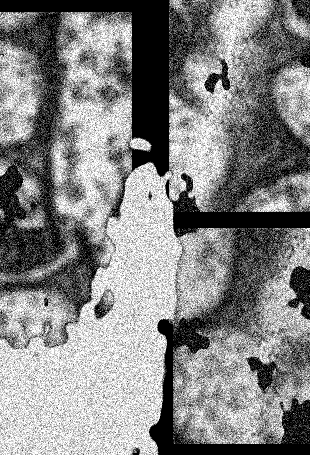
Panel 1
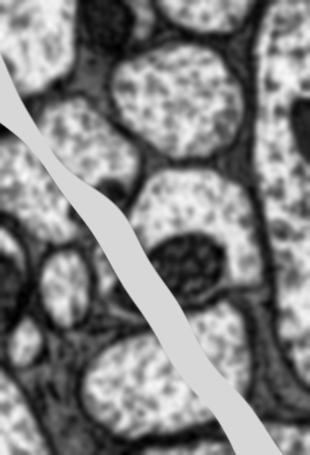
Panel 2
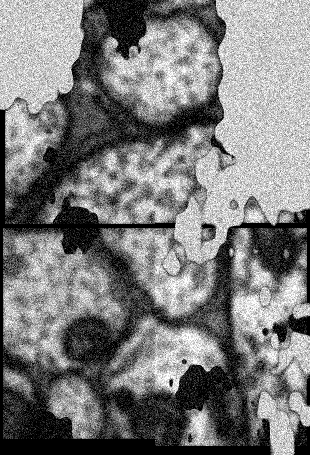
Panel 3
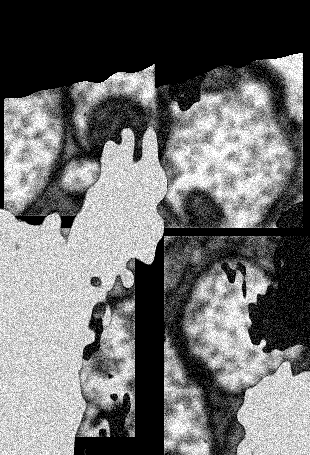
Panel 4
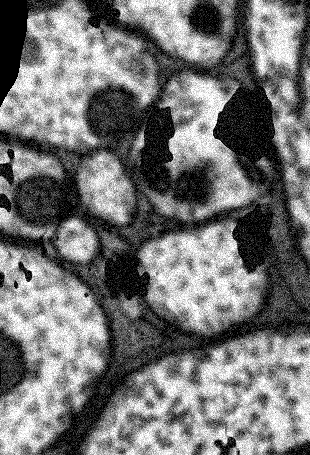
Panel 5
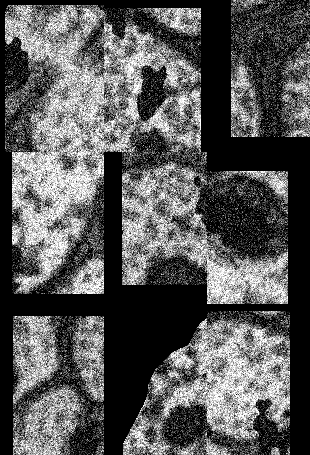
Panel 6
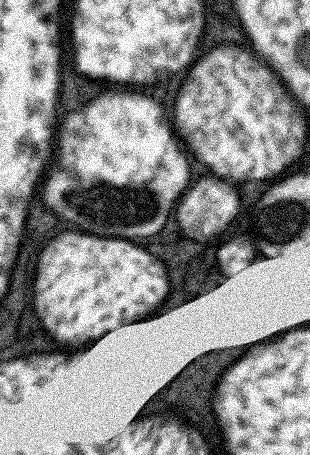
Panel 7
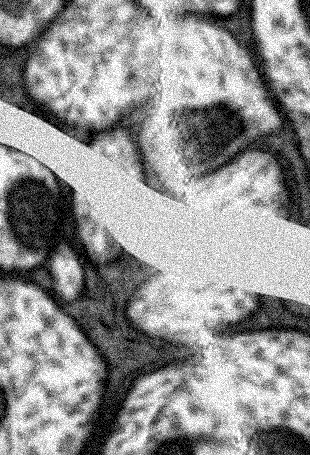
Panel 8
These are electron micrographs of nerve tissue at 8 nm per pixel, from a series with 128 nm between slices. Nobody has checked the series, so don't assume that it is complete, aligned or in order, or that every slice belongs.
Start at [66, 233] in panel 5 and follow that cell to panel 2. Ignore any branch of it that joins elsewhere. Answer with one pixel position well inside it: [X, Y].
[25, 346]

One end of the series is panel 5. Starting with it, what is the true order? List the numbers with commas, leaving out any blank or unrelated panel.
5, 3, 4, 2, 8, 7, 1, 6

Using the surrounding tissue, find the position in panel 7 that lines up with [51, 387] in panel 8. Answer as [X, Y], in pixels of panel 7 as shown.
[279, 421]

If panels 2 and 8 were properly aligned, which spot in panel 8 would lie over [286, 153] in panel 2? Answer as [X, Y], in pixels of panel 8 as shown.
[286, 22]

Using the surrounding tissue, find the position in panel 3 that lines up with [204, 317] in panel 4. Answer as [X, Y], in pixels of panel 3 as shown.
[151, 97]

